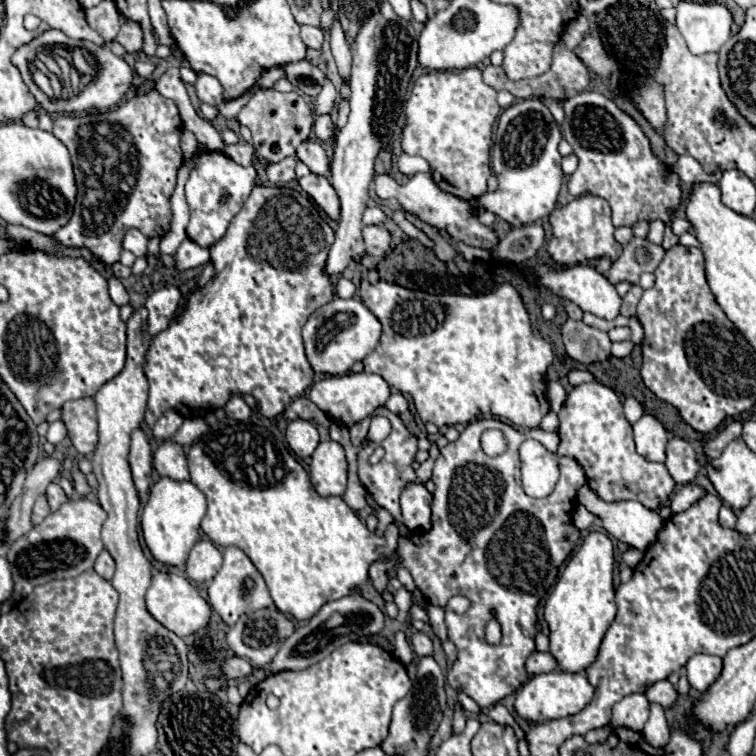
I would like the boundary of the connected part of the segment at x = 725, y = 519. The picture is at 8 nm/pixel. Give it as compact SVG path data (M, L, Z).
M724 504L720 508L720 524L726 526L726 528L734 528L736 526L736 512L728 504Z

